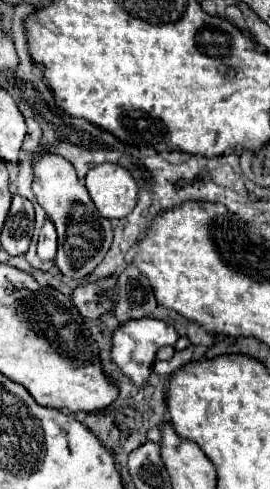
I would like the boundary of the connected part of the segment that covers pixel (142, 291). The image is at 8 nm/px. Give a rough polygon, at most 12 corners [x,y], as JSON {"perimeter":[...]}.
{"perimeter":[[135,264],[119,274],[119,322],[159,318],[189,340],[215,340],[155,302]]}

